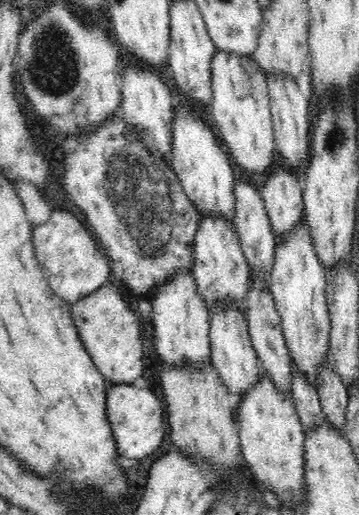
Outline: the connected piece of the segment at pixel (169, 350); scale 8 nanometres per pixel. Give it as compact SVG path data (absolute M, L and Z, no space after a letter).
M188 271L176 273L148 298L152 307L155 348L166 365L203 365L211 363L210 319L204 299L196 290L196 281Z

